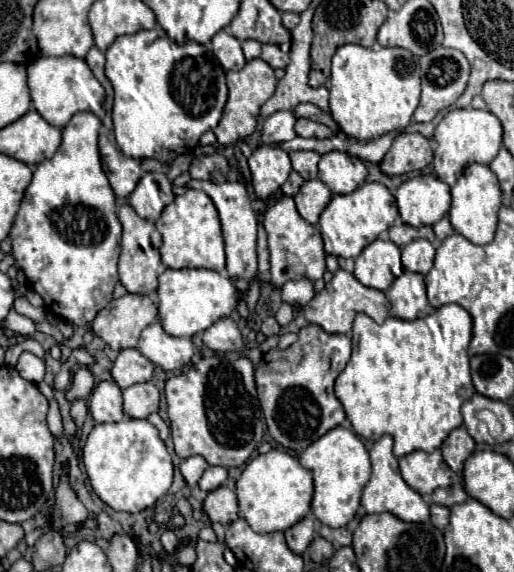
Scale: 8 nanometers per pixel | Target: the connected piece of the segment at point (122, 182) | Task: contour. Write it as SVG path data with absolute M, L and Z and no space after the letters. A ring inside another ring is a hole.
M103 129L99 133L99 151L101 151L101 161L103 161L103 171L109 177L109 183L115 195L129 197L143 175L139 161L125 157L109 139L109 133Z

